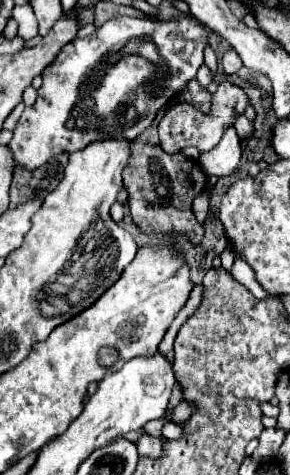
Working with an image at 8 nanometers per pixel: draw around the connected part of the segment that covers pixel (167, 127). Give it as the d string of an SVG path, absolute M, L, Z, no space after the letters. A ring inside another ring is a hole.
M220 83L216 93L212 95L212 111L208 115L196 111L190 103L176 103L172 105L166 115L162 117L162 121L158 123L158 137L160 137L160 147L166 153L178 153L184 147L198 147L202 153L210 151L212 147L218 145L218 141L222 139L222 133L228 125L232 125L234 115L244 115L244 109L248 105L248 95L244 93L242 87L234 85L234 83Z

